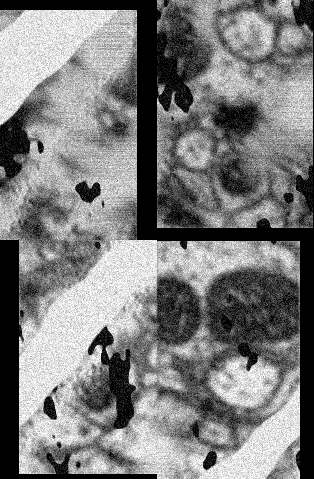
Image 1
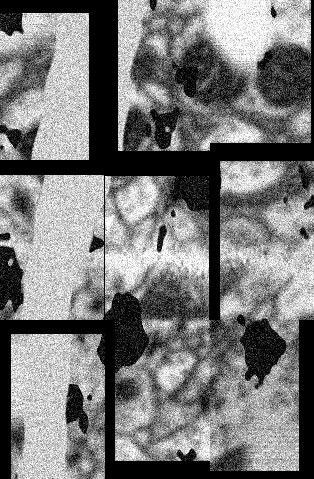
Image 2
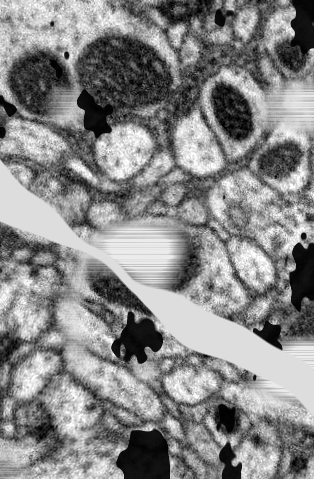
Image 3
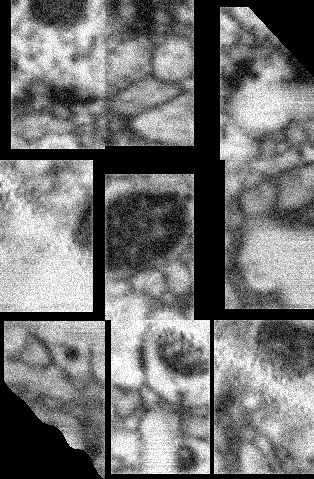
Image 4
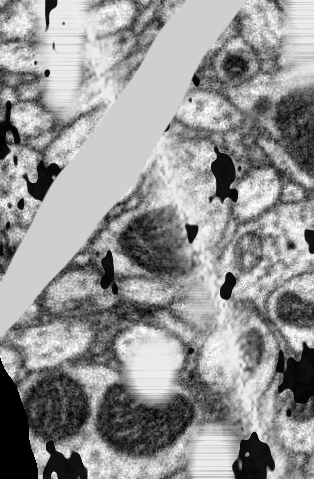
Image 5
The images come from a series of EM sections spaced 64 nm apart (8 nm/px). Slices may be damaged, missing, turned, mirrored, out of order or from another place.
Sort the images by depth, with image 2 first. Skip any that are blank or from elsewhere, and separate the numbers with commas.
2, 4, 1, 3, 5

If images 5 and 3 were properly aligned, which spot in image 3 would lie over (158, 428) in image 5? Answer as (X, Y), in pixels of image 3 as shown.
(132, 67)

